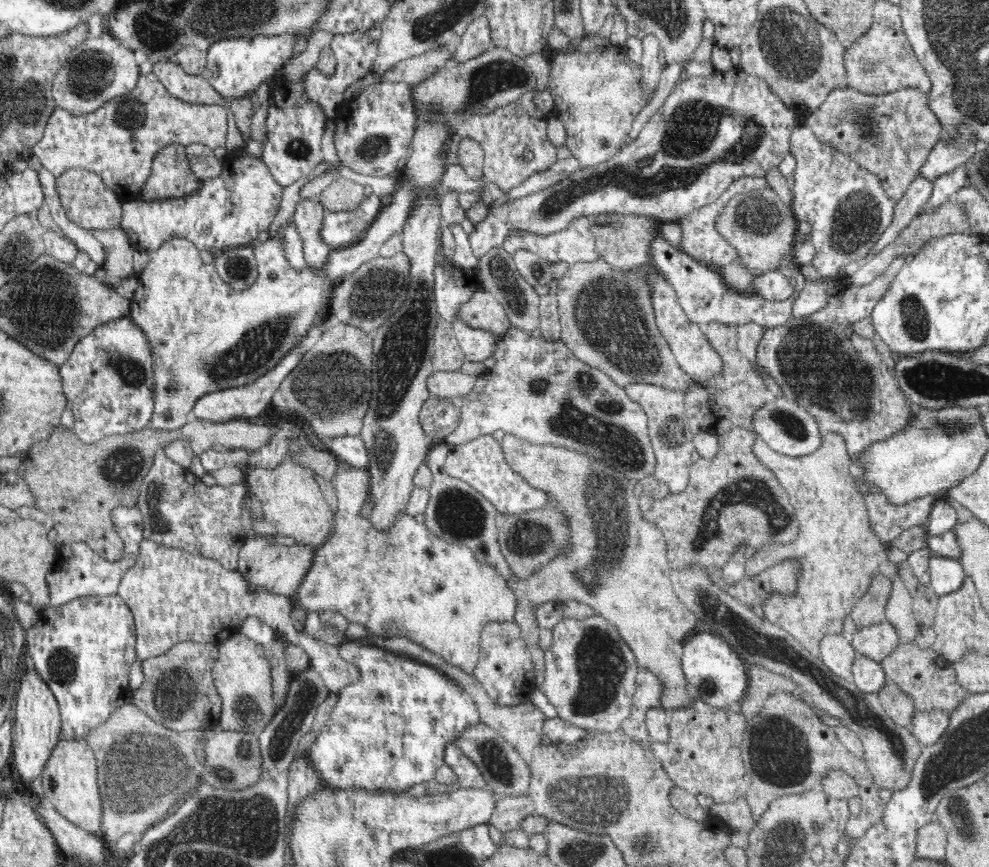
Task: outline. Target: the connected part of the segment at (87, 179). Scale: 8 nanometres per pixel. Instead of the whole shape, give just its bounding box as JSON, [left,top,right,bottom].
[56,168,123,231]

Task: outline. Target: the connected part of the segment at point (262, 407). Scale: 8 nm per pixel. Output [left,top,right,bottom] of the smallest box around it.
[192,332,310,423]

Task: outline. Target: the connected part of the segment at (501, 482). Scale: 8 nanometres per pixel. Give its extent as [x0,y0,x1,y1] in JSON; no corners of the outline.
[445,434,555,514]

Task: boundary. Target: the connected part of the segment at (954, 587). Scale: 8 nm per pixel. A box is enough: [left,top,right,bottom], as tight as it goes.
[929,554,966,597]

